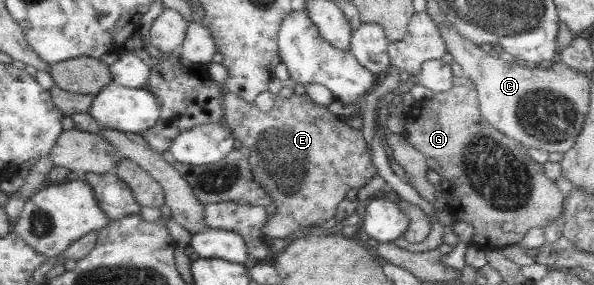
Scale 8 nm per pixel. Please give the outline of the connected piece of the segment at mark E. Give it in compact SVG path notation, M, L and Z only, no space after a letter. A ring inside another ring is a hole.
M225 90L223 106L226 109L223 123L234 137L237 138L249 151L249 167L253 178L267 190L276 207L271 213L261 235L265 240L281 238L288 240L292 233L305 227L320 227L332 218L337 208L337 202L343 200L343 194L351 188L365 186L377 169L369 160L367 144L361 136L361 130L353 130L341 122L340 115L331 114L329 107L313 103L306 93L292 95L289 98L276 99L273 110L265 111L256 104L249 104L239 94Z

